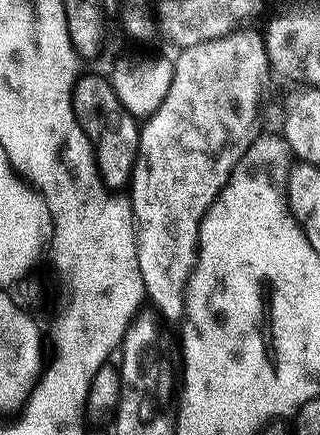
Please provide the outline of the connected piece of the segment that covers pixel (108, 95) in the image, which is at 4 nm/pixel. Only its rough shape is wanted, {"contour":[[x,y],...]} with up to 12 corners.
{"contour":[[107,77],[76,78],[72,107],[109,191],[132,180],[138,119]]}

